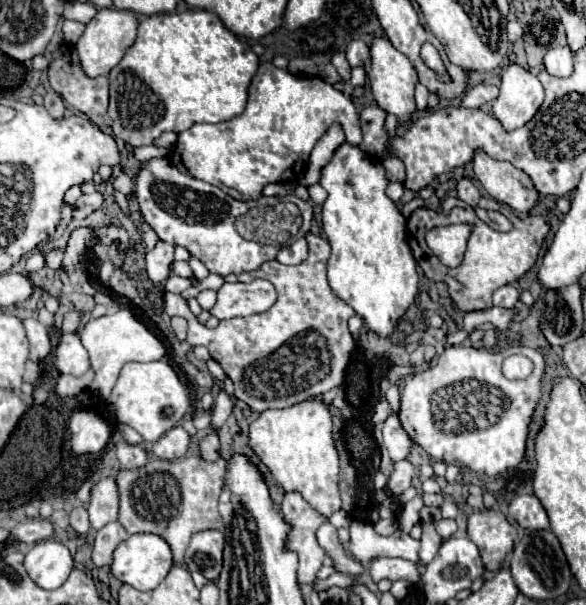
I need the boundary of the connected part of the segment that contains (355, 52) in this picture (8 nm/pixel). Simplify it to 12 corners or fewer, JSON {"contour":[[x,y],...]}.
{"contour":[[356,39],[346,47],[350,67],[366,65],[370,47]]}

